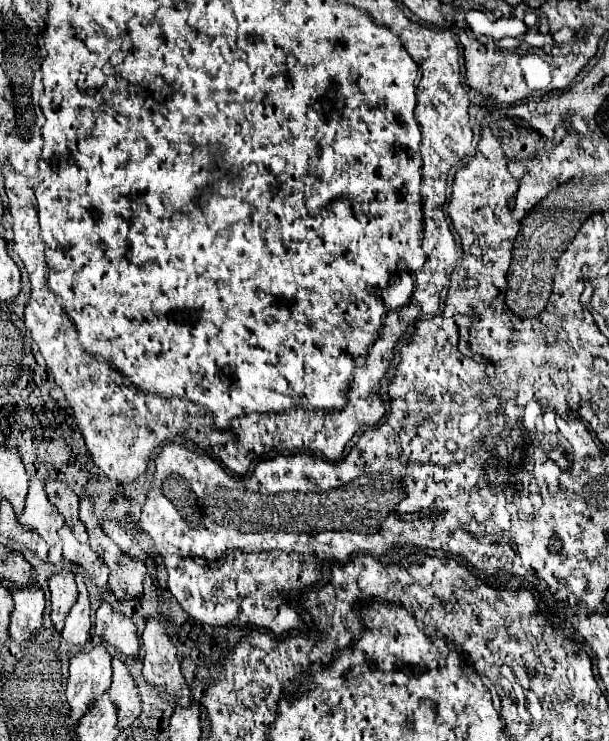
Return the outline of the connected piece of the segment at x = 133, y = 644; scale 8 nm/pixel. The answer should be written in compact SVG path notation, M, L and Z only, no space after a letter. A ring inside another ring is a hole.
M102 602L96 612L96 634L102 642L116 646L126 656L138 654L138 636L132 618L118 612L110 602Z

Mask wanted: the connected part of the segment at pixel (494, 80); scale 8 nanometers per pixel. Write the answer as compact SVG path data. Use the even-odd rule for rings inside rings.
M458 28L458 32L462 36L462 46L466 46L466 78L472 88L476 88L482 94L494 96L498 102L506 102L506 104L516 104L518 100L532 96L526 82L522 84L524 76L518 72L520 68L514 68L518 66L518 58L498 58L498 50L494 50L496 54L492 54L492 48L490 50L488 46L484 48L484 44L480 44L476 36L466 28ZM484 50L488 50L488 54Z

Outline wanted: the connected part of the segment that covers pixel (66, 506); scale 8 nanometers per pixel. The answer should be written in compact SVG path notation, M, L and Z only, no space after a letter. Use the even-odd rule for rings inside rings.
M48 480L46 492L52 506L56 506L58 512L62 512L66 522L72 526L74 536L80 542L88 542L88 532L82 526L82 520L78 518L78 496L72 492L72 488L68 484L62 484L60 480Z

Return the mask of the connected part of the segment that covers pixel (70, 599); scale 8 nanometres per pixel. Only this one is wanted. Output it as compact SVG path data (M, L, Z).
M74 572L52 574L48 578L48 586L50 586L50 592L52 592L50 616L52 616L54 626L58 630L62 630L64 618L66 618L68 610L72 608L72 604L76 602L76 596L78 596L78 588L74 584Z

